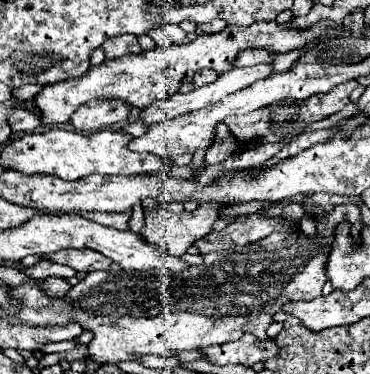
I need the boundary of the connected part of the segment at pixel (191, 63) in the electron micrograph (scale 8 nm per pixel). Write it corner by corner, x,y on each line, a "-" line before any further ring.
256,22
246,28
226,26
218,34
200,34
188,44
180,44
180,46
174,44
168,48
156,46
156,48
144,50
140,54
104,60
98,66
90,66
90,70
80,78
50,84
34,98
34,102
38,104
38,108
44,114
40,118
42,124
68,122
80,104
86,104
88,100
94,100
94,98
110,98
112,96
112,98
120,98
120,100
132,104
134,108
142,110
142,108
148,108
152,102
158,102
158,100
164,100
164,98
176,94
186,72
198,72
202,68
226,72
232,68
232,58
236,58
236,54
244,48
266,48
272,52
288,52
288,50
296,50
296,48
304,46
304,42
308,42
308,38
320,38
320,36
326,36
322,26
304,30
304,34
300,34
300,30
292,30
288,24
276,24
276,22

